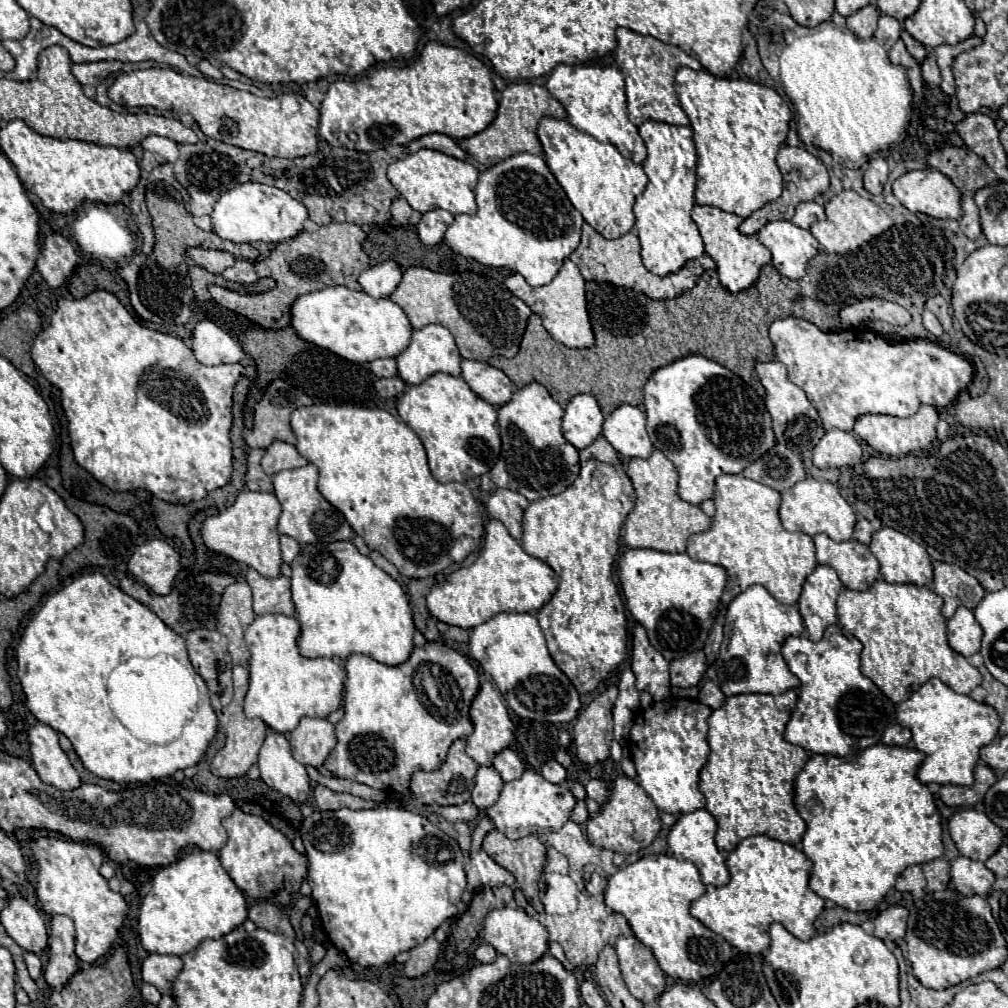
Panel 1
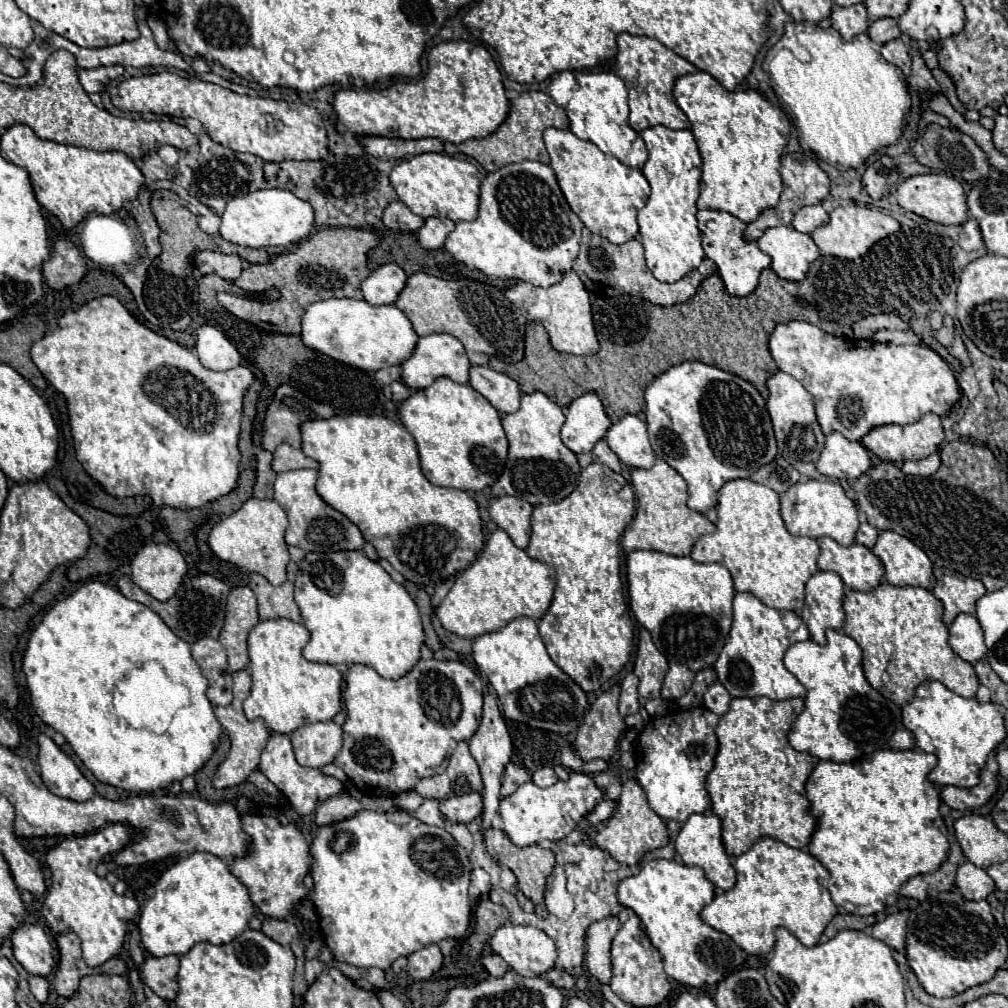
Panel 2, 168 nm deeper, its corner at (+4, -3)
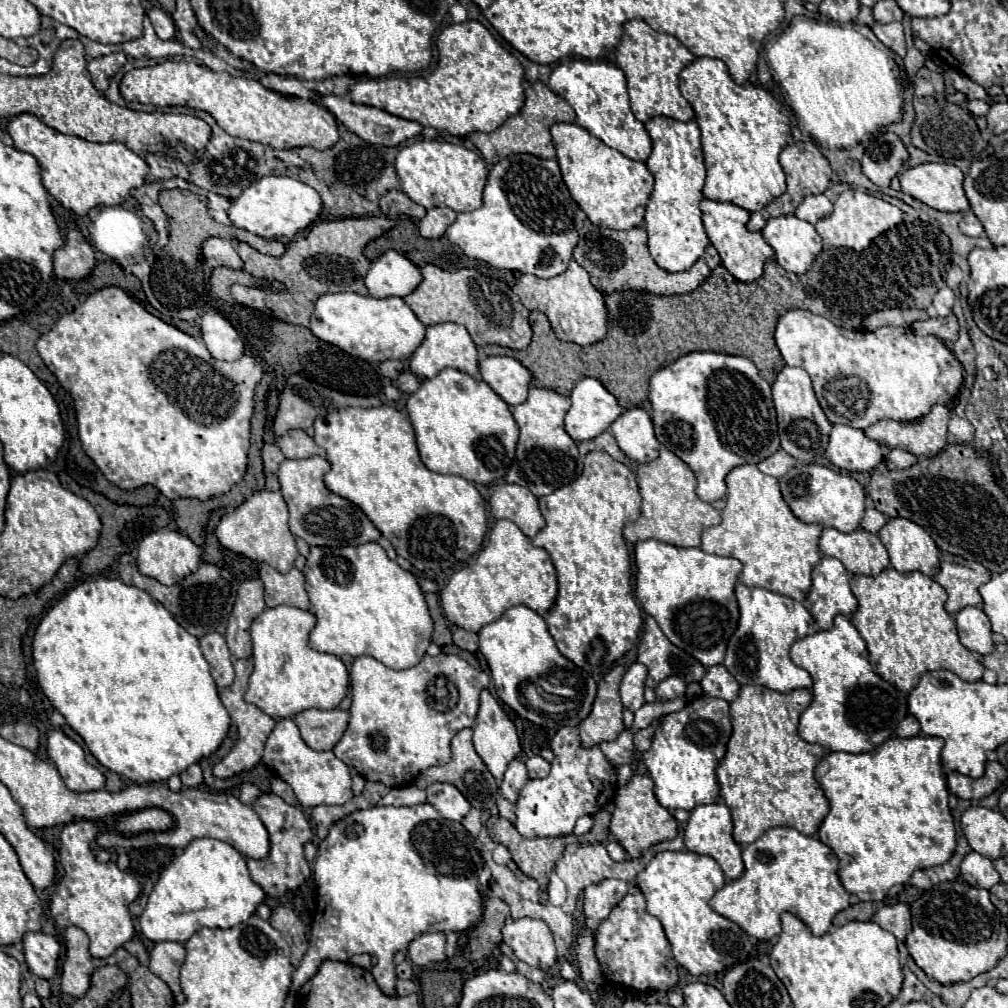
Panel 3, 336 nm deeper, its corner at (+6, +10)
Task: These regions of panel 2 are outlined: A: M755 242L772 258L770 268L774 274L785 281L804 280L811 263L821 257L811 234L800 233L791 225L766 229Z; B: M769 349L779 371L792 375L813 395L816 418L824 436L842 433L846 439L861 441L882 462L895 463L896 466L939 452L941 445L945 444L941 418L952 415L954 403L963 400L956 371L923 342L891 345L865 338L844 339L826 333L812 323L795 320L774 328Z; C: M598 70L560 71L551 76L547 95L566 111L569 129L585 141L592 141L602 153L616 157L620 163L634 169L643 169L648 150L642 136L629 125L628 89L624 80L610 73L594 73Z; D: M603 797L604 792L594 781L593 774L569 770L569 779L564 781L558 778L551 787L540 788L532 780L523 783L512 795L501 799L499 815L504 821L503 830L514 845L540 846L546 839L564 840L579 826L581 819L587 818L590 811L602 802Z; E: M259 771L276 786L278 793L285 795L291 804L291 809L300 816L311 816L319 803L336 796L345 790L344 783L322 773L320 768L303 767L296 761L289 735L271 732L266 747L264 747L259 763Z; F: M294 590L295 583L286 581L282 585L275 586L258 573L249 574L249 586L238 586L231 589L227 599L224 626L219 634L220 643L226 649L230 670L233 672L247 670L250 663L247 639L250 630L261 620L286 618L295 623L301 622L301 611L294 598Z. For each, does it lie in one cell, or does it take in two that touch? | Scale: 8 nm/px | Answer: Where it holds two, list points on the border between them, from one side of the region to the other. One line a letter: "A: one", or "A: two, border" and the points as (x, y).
A: one
B: two, border (941, 417), (930, 411), (909, 424), (882, 424), (872, 428), (861, 440)
C: one
D: one
E: one
F: two, border (249, 585), (249, 588), (256, 597), (256, 609), (261, 619)

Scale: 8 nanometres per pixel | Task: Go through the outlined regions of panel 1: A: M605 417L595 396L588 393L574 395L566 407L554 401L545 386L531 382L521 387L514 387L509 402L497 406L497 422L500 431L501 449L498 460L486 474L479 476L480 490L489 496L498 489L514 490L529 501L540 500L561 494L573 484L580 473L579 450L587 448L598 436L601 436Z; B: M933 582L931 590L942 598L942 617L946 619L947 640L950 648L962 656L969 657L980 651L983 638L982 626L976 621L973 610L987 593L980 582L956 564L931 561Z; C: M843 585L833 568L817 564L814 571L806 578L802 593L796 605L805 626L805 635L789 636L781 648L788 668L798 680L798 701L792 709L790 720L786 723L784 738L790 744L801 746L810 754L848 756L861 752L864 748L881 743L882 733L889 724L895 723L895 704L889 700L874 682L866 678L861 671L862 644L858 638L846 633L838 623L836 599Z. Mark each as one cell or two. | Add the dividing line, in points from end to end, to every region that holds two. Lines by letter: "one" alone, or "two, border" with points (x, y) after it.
A: two, border (563, 407), (560, 421), (562, 435), (578, 451)
B: two, border (972, 610), (960, 605), (946, 620)
C: two, border (837, 623), (830, 625), (817, 641), (808, 638), (806, 634)

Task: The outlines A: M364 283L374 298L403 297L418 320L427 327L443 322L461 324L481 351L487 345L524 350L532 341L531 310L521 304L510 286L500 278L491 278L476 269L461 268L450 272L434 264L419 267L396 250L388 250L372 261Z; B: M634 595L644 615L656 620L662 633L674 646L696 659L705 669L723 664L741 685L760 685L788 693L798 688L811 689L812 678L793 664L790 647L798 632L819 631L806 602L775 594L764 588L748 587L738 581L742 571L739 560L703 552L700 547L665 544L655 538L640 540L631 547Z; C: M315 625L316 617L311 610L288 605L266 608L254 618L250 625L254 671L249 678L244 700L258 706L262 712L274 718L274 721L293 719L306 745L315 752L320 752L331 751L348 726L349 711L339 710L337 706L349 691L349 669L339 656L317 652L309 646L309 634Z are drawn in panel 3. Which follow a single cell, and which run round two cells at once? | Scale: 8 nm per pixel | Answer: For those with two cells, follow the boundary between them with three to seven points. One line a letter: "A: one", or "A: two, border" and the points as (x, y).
A: two, border (419, 267), (420, 281), (411, 291), (402, 296)
B: two, border (737, 580), (733, 594), (738, 618), (735, 629), (727, 639), (723, 663)
C: two, border (336, 709), (304, 709), (292, 718)

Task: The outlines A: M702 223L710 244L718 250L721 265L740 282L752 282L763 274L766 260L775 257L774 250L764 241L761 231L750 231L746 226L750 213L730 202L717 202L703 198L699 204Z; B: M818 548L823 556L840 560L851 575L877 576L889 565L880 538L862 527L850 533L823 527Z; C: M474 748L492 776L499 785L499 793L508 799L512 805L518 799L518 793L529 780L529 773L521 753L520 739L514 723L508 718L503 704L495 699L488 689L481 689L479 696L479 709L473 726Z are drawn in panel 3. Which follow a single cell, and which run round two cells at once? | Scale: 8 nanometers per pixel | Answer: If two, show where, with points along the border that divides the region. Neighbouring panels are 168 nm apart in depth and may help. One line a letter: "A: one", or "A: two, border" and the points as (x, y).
A: one
B: one
C: two, border (519, 757), (516, 756), (507, 764), (499, 783)

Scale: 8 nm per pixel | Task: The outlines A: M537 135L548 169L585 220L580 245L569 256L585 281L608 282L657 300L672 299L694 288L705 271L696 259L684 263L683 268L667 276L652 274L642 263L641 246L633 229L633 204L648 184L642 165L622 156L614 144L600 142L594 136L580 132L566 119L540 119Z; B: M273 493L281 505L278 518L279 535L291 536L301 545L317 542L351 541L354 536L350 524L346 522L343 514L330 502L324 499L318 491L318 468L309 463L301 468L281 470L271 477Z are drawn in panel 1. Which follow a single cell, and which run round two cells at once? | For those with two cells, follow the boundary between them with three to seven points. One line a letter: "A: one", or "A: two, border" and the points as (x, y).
A: two, border (585, 223), (587, 222), (607, 238), (615, 238), (633, 230)
B: one

